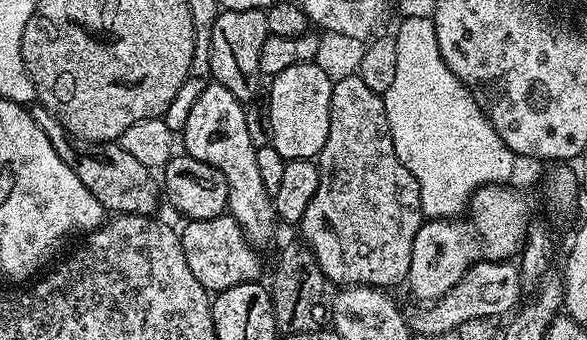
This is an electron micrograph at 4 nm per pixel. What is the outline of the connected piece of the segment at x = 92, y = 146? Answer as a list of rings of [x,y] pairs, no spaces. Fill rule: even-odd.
[[[35,104],[29,110],[34,122],[48,135],[52,147],[56,147],[56,155],[72,167],[72,172],[80,178],[80,183],[100,199],[100,203],[111,214],[121,215],[124,213],[137,213],[139,215],[150,215],[155,211],[160,201],[160,189],[152,178],[151,170],[144,167],[133,155],[122,149],[121,144],[113,141],[85,141],[79,137],[71,137],[66,128],[61,125],[45,107]]]

